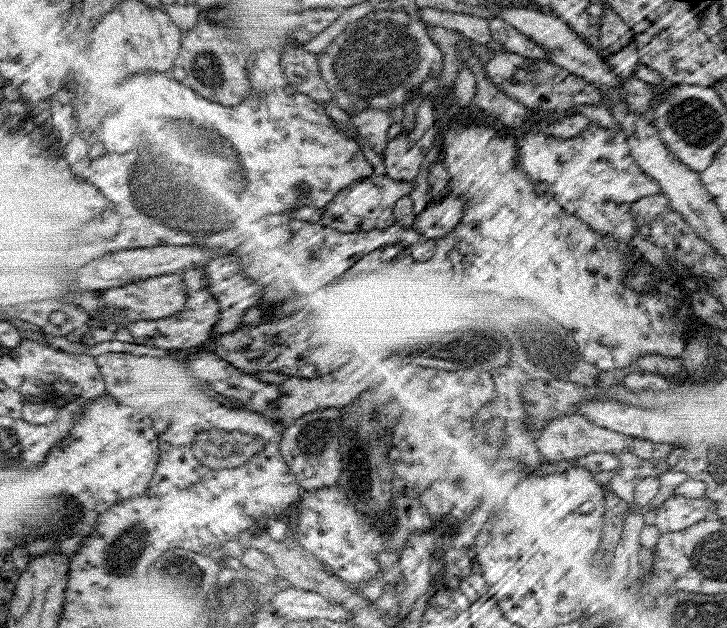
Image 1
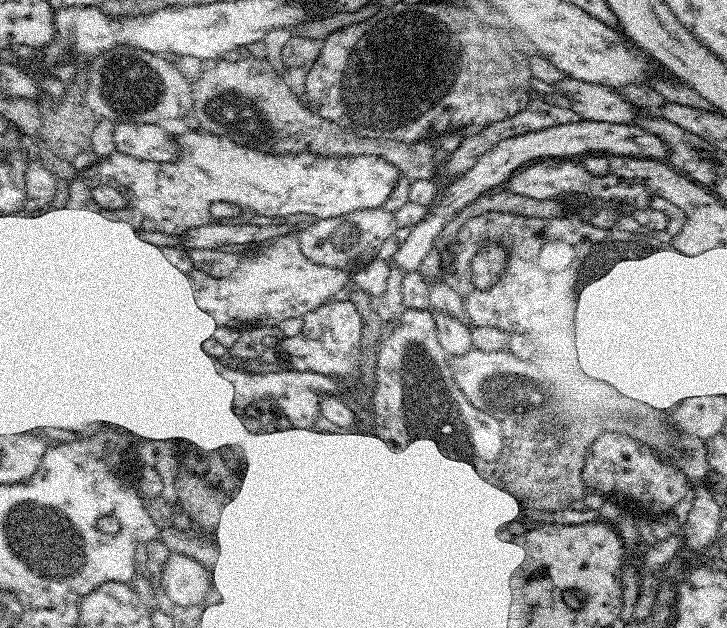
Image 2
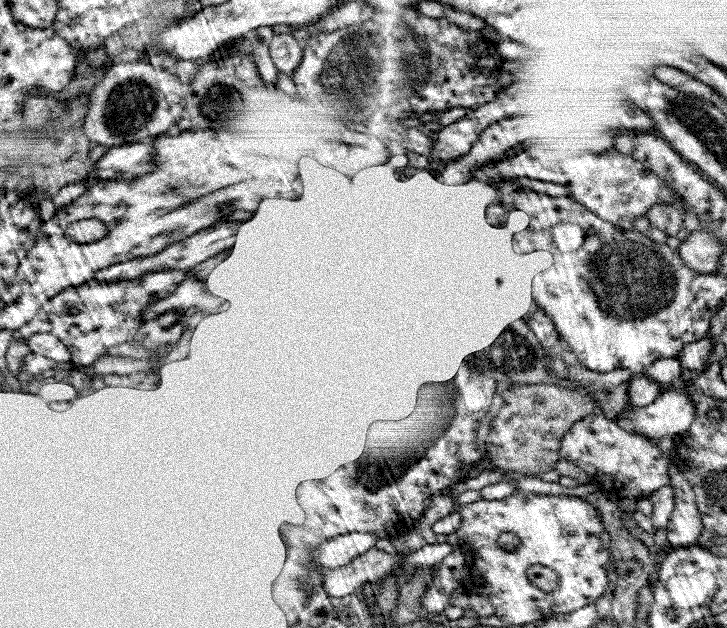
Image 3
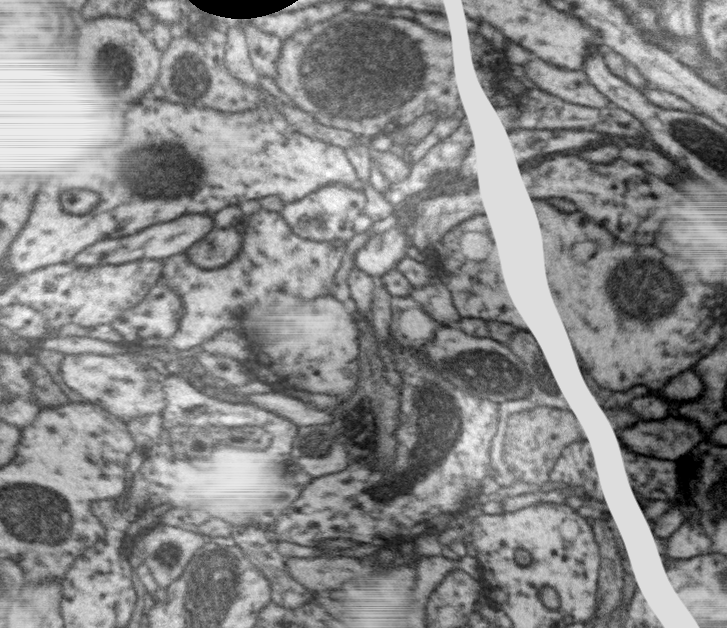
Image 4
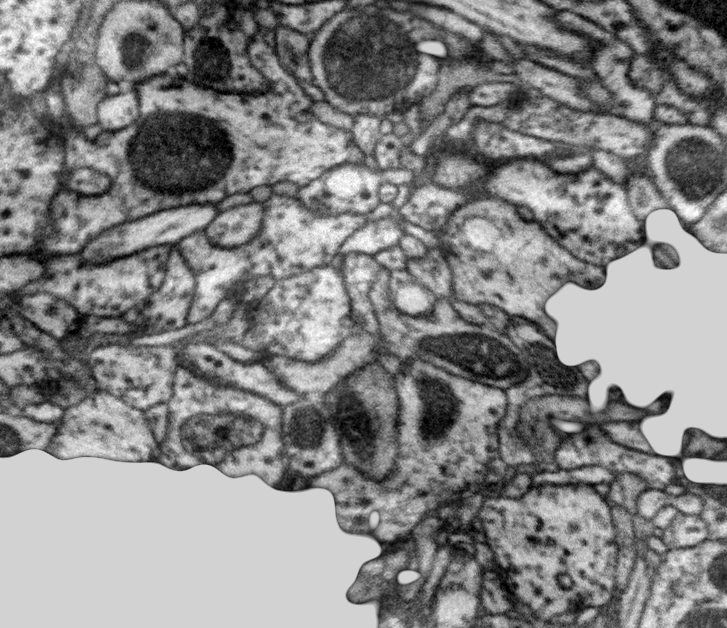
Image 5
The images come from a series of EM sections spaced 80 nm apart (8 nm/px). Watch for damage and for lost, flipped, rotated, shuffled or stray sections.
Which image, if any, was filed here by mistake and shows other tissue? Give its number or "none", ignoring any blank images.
none

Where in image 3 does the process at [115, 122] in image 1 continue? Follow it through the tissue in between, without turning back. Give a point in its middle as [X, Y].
[133, 161]

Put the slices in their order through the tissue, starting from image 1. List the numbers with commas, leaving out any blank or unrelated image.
1, 5, 4, 3, 2

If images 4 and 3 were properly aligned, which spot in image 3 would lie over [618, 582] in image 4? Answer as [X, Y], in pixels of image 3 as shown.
[638, 562]

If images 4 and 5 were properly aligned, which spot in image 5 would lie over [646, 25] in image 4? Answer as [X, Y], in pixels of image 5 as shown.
[686, 39]

